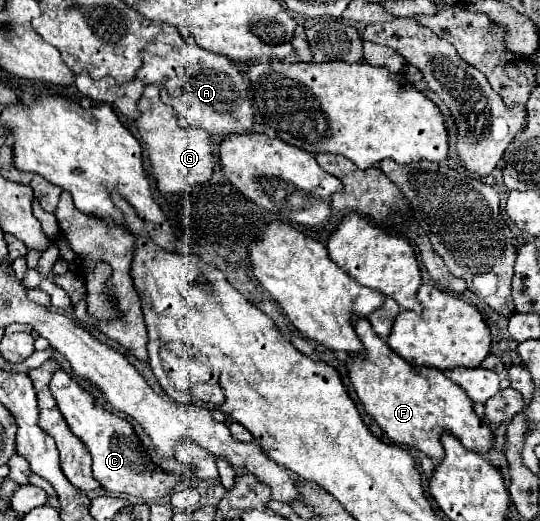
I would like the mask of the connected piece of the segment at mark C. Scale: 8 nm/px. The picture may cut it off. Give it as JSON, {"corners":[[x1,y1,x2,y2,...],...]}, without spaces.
{"corners":[[58,369,52,375,50,381,50,391,58,403,58,409,62,411,66,423,74,431,76,437,84,441,88,451,92,453,94,459,94,477,96,481,110,493,120,493,120,495,134,495,140,499,162,499,168,495,178,483,182,483,182,475,162,471,156,463,152,463,148,451,140,443,138,435,134,433,132,425,106,411,102,405,96,403,94,395,82,389,66,371]]}

